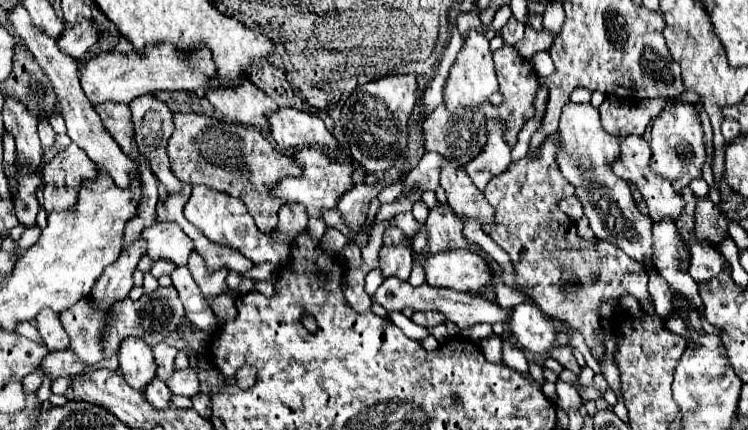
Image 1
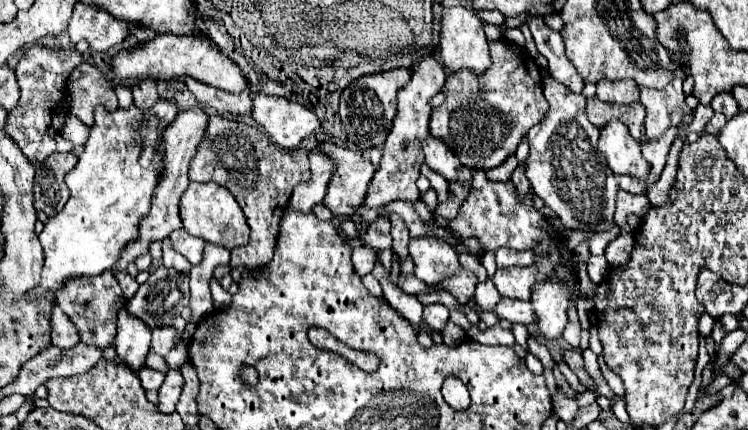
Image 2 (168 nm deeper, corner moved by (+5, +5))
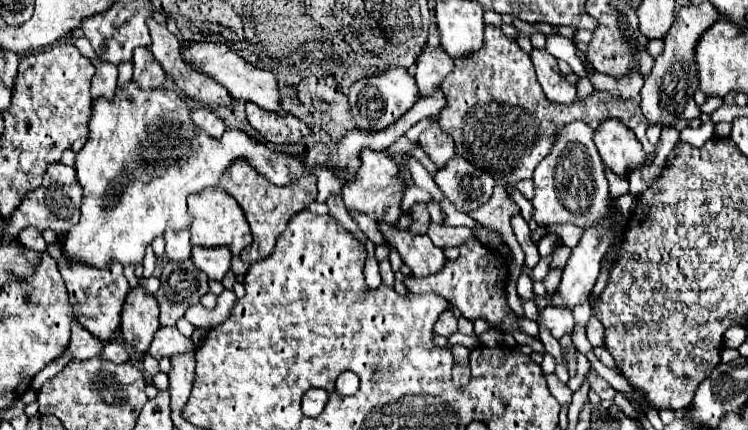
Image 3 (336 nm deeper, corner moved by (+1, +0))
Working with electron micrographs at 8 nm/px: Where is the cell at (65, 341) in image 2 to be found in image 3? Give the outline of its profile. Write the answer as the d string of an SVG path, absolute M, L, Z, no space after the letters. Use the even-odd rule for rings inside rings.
M77 321L71 323L71 343L69 343L69 351L73 355L73 359L91 359L91 357L99 357L99 349L103 349L103 341L95 339L95 335L91 335L87 329L83 329L83 325L79 325Z

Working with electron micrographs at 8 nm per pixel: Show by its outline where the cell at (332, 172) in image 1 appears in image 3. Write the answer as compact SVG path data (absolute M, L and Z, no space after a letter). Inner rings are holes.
M365 149L361 153L361 169L357 171L357 177L347 181L343 185L343 201L347 207L353 207L377 221L385 223L397 223L401 215L401 201L405 193L405 183L399 179L399 165L393 161L393 157L387 151L369 151Z

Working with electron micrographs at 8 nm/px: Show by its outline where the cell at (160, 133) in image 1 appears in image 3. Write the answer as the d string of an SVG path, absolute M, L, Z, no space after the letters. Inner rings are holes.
M139 47L133 51L133 63L135 63L135 71L133 71L133 81L139 87L147 87L153 89L157 85L165 83L165 71L163 67L155 61L155 57L151 55L151 51L147 47Z

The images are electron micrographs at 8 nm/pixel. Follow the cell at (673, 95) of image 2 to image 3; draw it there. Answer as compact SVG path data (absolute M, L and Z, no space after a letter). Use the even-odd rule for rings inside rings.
M711 3L703 5L685 5L675 15L675 21L665 37L663 53L655 59L655 65L651 73L645 77L645 85L641 89L641 111L647 117L647 121L667 125L671 117L685 117L695 119L701 115L699 107L693 101L695 91L699 89L697 69L695 69L695 41L711 27L715 21L719 21L719 11Z

